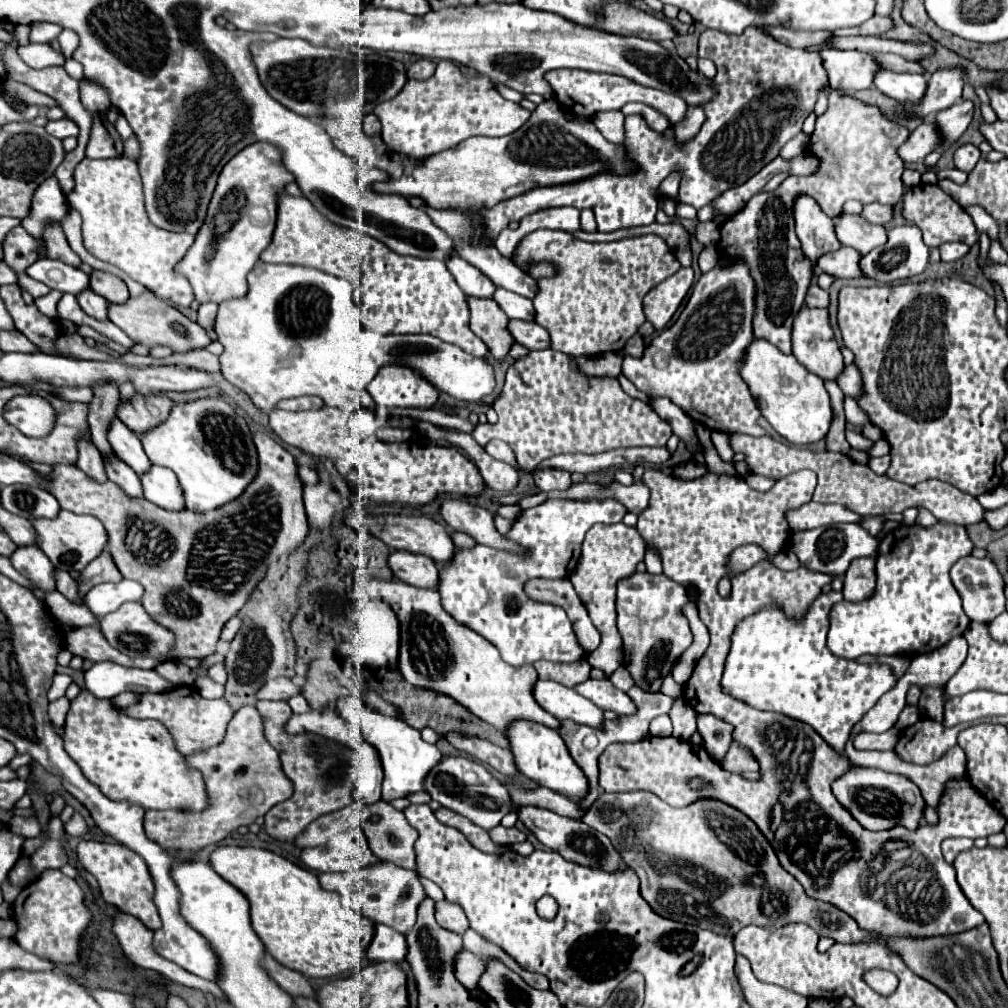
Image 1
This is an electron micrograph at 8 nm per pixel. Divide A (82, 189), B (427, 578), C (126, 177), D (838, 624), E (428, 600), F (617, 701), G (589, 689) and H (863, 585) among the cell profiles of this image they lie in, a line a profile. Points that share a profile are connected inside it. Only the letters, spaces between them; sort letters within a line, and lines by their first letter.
A C
B
D
E
F G
H

